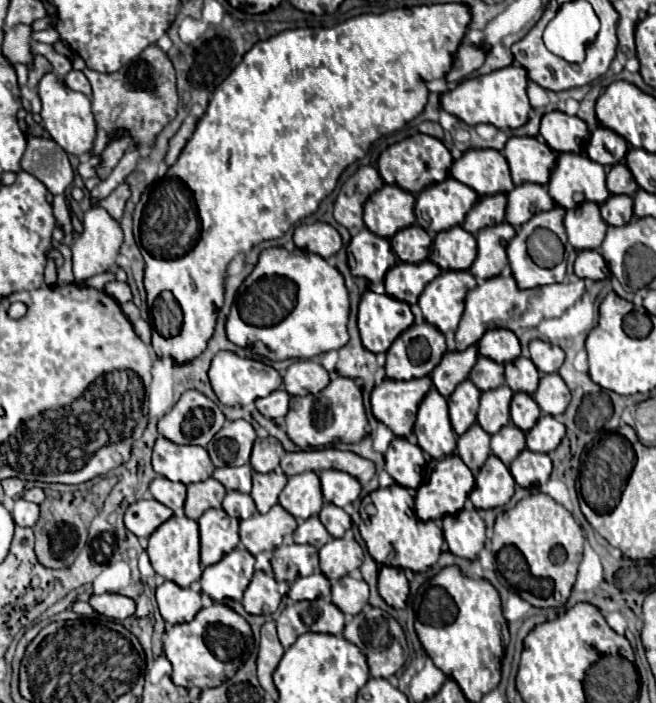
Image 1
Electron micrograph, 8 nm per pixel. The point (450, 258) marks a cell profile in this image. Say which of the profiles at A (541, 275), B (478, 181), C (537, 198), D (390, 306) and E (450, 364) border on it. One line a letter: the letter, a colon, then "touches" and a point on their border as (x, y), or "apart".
A: apart
B: apart
C: apart
D: apart
E: apart

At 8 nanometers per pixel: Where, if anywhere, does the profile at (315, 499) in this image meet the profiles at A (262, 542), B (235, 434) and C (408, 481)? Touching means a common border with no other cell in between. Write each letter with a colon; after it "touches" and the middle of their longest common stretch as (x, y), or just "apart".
A: touches (287, 511)
B: apart
C: apart

